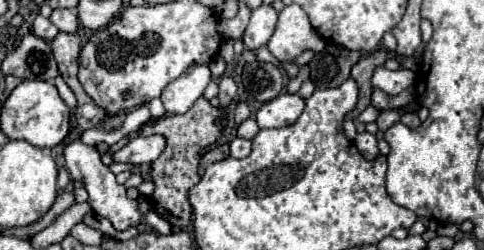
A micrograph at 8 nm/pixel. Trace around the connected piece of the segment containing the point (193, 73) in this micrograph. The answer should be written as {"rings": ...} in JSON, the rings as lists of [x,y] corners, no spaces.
{"rings":[[[191,66],[181,78],[165,86],[161,102],[169,114],[185,114],[197,98],[203,96],[207,84],[211,82],[209,66]]]}

